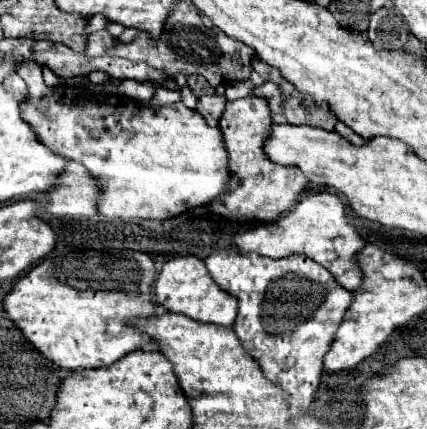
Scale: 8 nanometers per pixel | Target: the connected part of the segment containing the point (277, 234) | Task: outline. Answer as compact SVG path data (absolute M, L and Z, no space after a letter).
M308 194L300 202L280 214L276 220L266 222L248 232L234 236L234 246L240 254L256 252L266 258L286 258L290 254L304 254L324 266L336 282L346 290L356 290L360 286L360 270L356 270L356 252L366 244L346 218L346 204L336 194Z

